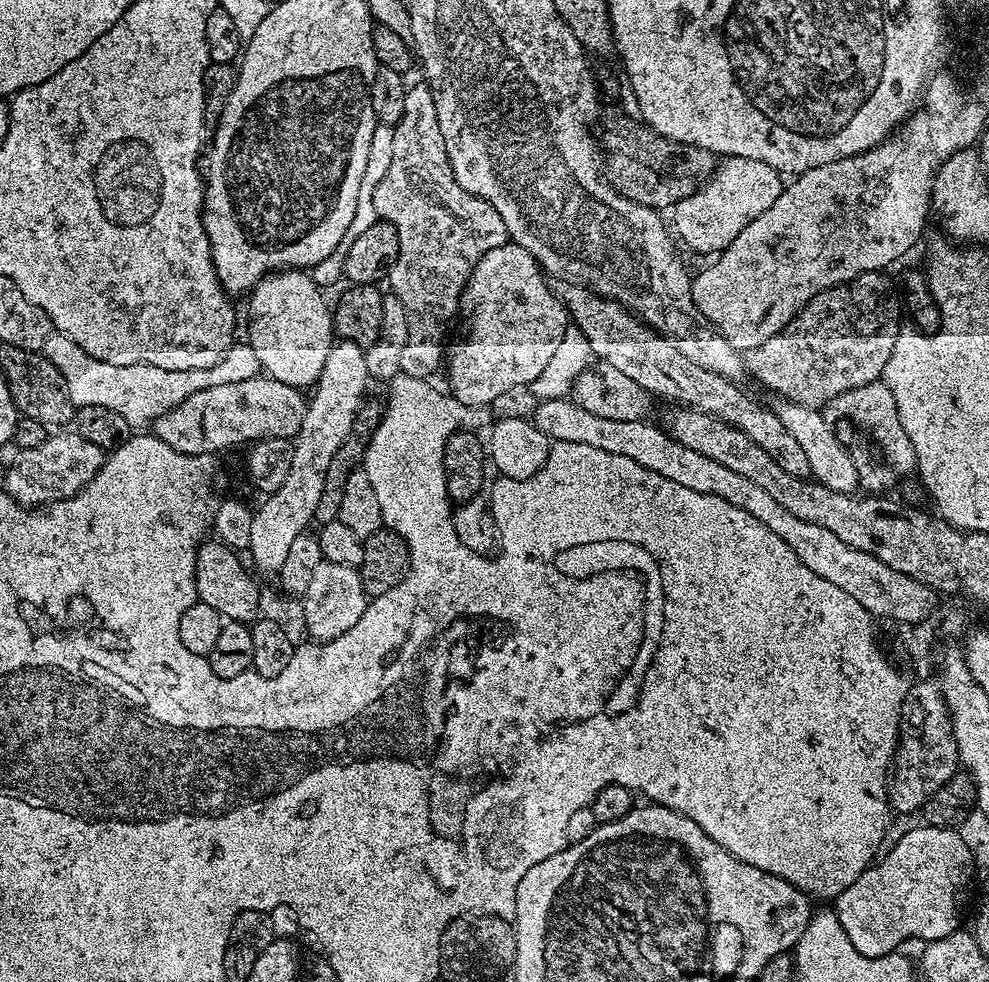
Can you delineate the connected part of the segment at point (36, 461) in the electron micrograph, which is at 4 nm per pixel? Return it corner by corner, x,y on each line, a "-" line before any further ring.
60,430
49,435
42,446
19,449
16,461
8,468
4,484
7,495
15,496
25,506
47,506
56,500
66,500
82,491
98,474
106,459
105,449
86,442
75,430

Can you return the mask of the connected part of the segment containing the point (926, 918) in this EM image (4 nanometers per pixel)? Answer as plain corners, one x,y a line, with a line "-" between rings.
912,828
879,862
865,868
856,881
834,901
834,911
842,930
854,942
854,950
863,956
887,956
897,951
903,940
931,942
945,940
960,924
960,887
968,880
968,867
972,864
972,852
959,831
950,828

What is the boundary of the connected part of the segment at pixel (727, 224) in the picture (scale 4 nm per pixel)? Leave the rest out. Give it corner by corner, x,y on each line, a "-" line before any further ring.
737,156
721,159
699,187
676,203
676,228
681,238
696,252
723,252
746,225
774,206
774,198
782,191
780,180
781,173
766,166
766,162

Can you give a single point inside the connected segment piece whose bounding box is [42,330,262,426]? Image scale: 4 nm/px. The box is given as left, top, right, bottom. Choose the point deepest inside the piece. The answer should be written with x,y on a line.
141,393

